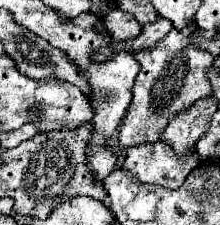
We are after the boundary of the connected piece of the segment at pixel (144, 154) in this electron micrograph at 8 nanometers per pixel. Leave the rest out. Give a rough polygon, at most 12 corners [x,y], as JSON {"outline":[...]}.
{"outline":[[162,140],[130,146],[122,168],[140,182],[180,188],[198,166]]}

